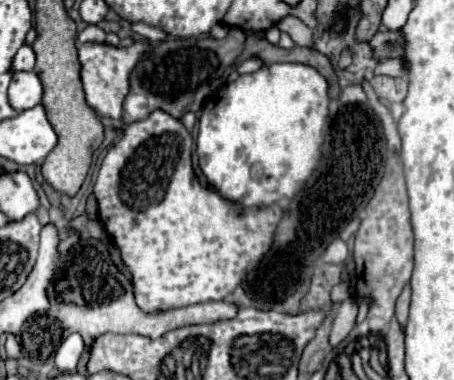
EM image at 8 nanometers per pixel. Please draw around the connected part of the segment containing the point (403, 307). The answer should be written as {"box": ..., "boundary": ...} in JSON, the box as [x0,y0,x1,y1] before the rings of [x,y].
{"box":[396,284,412,326],"boundary":[[[406,284],[406,288],[402,290],[402,294],[400,294],[400,296],[398,296],[398,300],[396,300],[396,316],[398,316],[398,320],[400,320],[400,324],[402,324],[402,326],[404,326],[404,324],[406,324],[406,320],[408,320],[410,294],[412,294],[410,284]]]}

